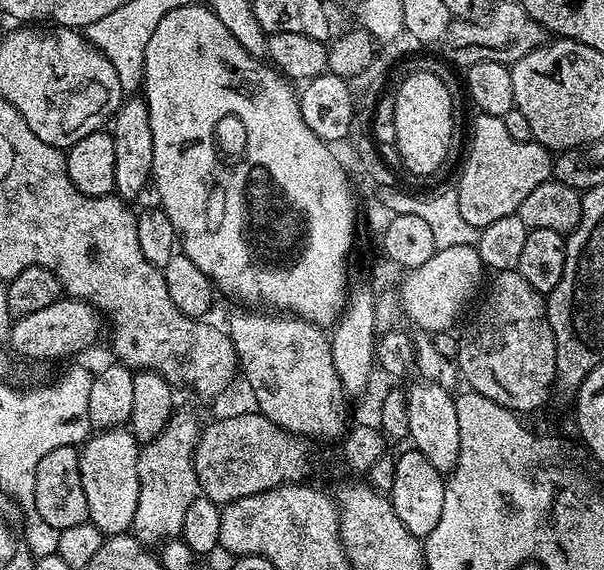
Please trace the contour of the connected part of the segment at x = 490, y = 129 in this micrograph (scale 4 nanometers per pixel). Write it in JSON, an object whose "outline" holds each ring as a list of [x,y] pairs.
{"outline":[[[477,113],[474,116],[467,135],[467,154],[455,179],[455,190],[463,218],[470,225],[483,228],[491,225],[491,221],[499,221],[499,217],[515,215],[535,185],[550,182],[553,159],[536,141],[515,141],[515,137],[507,133],[507,125],[503,125],[500,115]]]}

